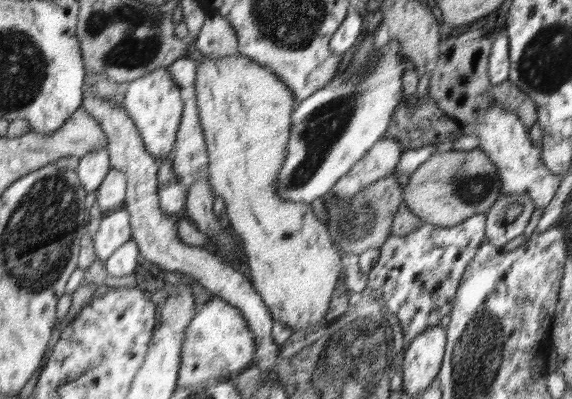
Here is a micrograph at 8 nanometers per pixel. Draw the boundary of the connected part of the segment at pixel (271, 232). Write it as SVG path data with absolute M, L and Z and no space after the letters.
M232 54L224 58L210 58L204 55L204 61L197 61L197 75L195 80L195 97L199 110L199 119L205 136L205 145L207 146L208 170L209 170L209 187L211 193L224 201L224 221L228 224L231 232L234 232L240 238L242 244L242 252L246 259L247 267L250 269L251 285L254 290L263 298L264 304L268 307L270 315L275 322L280 322L284 326L290 327L293 332L304 331L312 326L322 322L322 317L328 312L330 301L334 289L339 284L338 276L341 271L341 256L335 248L328 234L325 224L316 216L314 216L311 204L296 204L296 202L284 202L282 198L278 198L276 194L276 177L282 168L284 159L286 158L286 147L288 146L289 134L291 129L291 116L294 106L295 96L293 92L286 86L286 83L277 74L274 74L265 65L254 62L251 58L243 54Z

